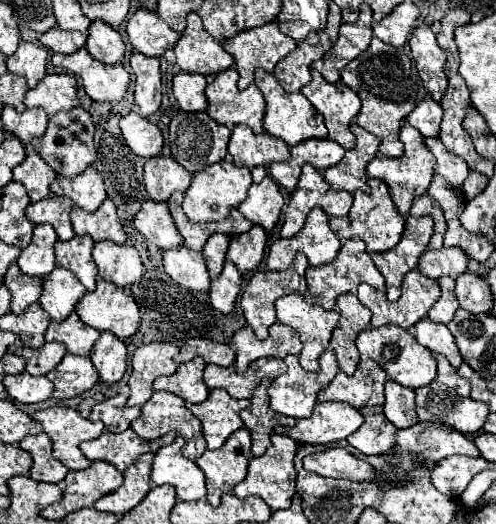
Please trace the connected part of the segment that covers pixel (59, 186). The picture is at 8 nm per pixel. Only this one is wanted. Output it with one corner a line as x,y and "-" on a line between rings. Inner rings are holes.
88,167
84,173
76,175
72,179
56,177
56,181
50,185
50,189
54,195
72,199
76,207
80,207
88,213
98,209
106,199
104,181
92,167

